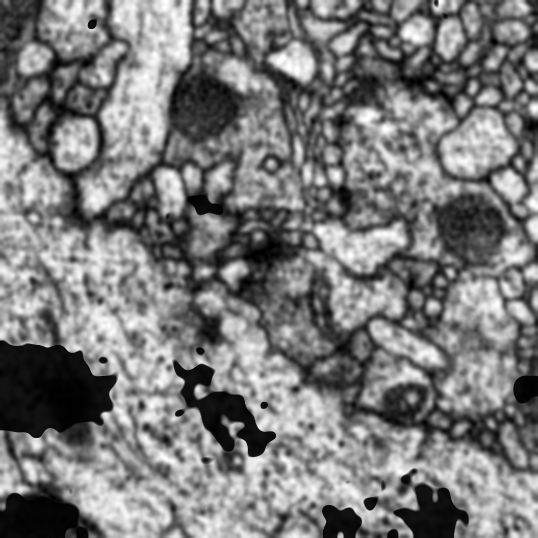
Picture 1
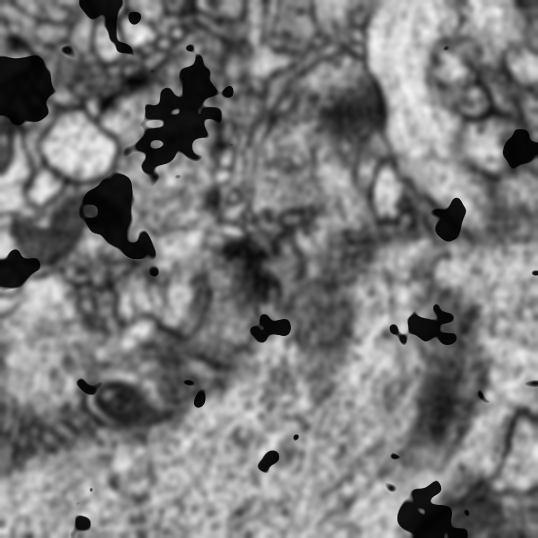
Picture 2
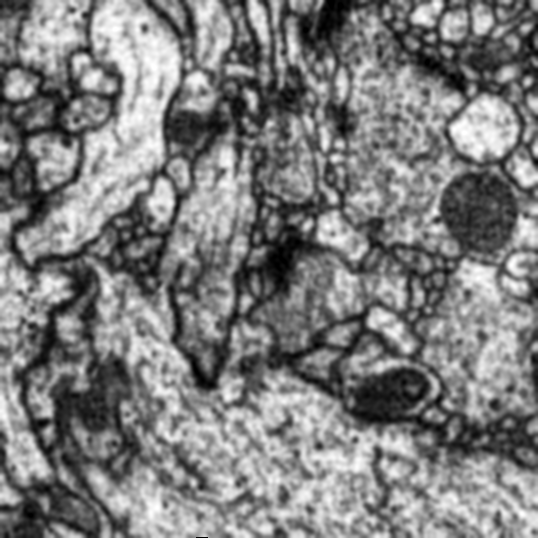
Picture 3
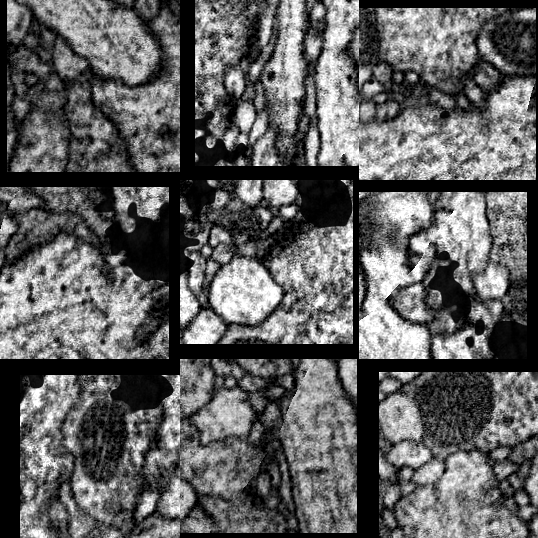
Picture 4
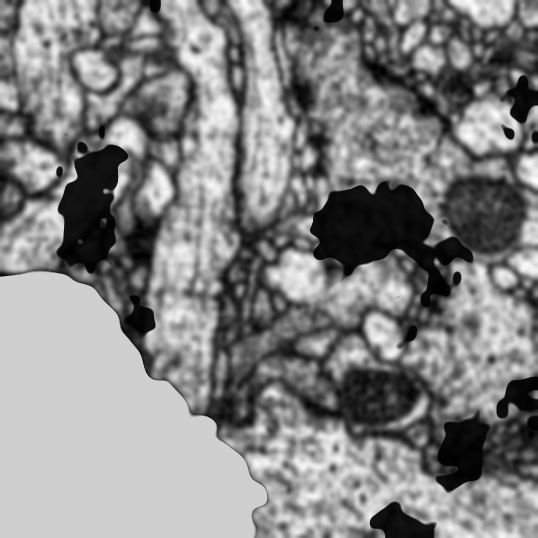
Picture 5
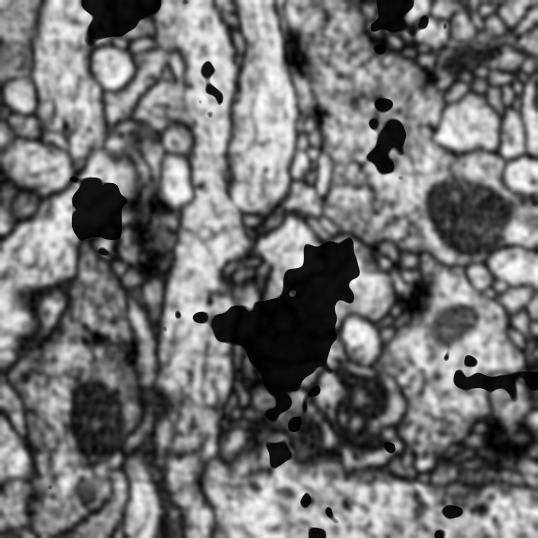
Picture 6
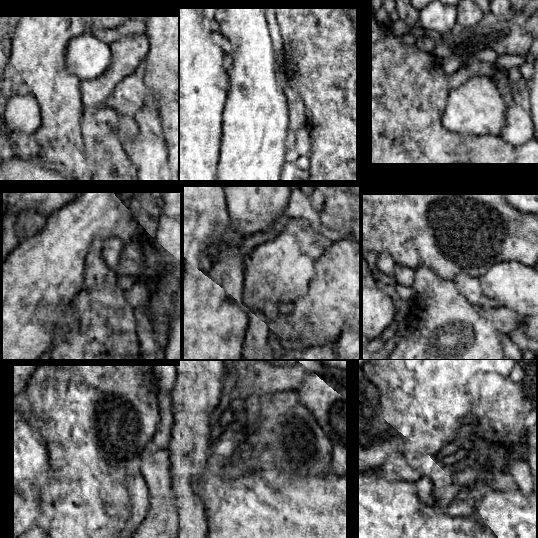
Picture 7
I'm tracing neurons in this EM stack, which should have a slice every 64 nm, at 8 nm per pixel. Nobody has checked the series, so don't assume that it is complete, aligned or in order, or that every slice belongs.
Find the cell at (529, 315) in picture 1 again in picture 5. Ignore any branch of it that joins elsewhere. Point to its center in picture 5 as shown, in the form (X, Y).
(504, 278)

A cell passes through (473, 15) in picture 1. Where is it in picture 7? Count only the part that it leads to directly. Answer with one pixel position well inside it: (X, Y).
(469, 14)

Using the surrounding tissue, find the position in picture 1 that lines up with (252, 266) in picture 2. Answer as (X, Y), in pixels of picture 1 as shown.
(266, 268)

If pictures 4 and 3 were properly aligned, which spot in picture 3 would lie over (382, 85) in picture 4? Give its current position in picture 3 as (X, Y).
(530, 436)

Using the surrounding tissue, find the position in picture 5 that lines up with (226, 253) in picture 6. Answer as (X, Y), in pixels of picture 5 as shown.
(207, 254)

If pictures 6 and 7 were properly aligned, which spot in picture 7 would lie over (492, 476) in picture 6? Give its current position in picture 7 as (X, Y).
(484, 477)

